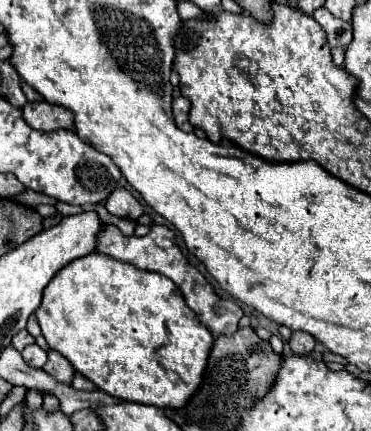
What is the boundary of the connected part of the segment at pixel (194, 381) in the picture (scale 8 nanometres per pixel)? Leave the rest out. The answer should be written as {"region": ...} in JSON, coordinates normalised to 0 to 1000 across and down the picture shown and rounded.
{"region":[[[237,587],[232,596],[199,601],[194,610],[167,619],[146,638],[146,647],[124,661],[113,708],[102,712],[97,735],[102,735],[108,763],[113,763],[113,777],[119,777],[124,796],[129,796],[129,805],[167,819],[199,847],[205,865],[243,879],[259,893],[259,903],[270,903],[270,907],[280,907],[280,912],[291,912],[302,921],[334,926],[334,930],[367,930],[367,935],[415,940],[415,944],[437,944],[437,949],[447,949],[447,944],[453,949],[491,949],[491,944],[507,940],[512,921],[523,921],[523,912],[544,893],[550,861],[555,861],[555,847],[561,847],[561,824],[566,824],[566,810],[577,800],[577,777],[566,773],[566,763],[534,745],[528,726],[496,703],[496,689],[480,680],[474,661],[453,643],[426,638],[426,633],[404,633],[404,629],[383,629],[372,619],[356,619],[345,610],[329,610],[329,606],[318,606],[318,601],[296,596],[296,592],[275,592],[275,587]]]}

